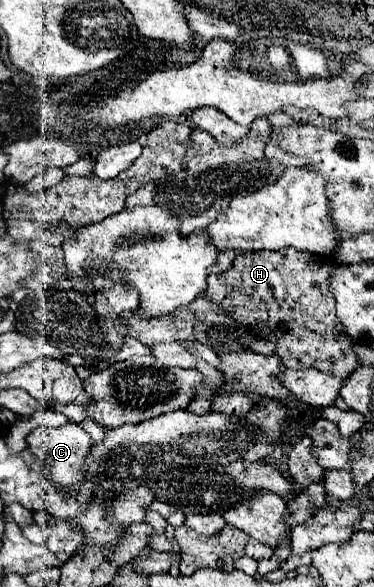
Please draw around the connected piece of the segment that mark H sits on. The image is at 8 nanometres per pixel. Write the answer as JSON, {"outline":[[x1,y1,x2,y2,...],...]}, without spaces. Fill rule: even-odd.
{"outline":[[294,247,280,249,280,251,252,251,240,253,234,259,232,269,220,275,208,275,208,291,204,291,204,299,212,299,212,303,220,303,220,307,240,319,244,325,264,325,262,335,276,337,276,355,280,357,282,365,288,369,300,367,316,367,318,371,340,375,346,379,356,367,356,355,352,343,344,335,344,327,334,313,334,297,328,291,330,285,330,261,322,255,308,255,308,251,296,251]]}

